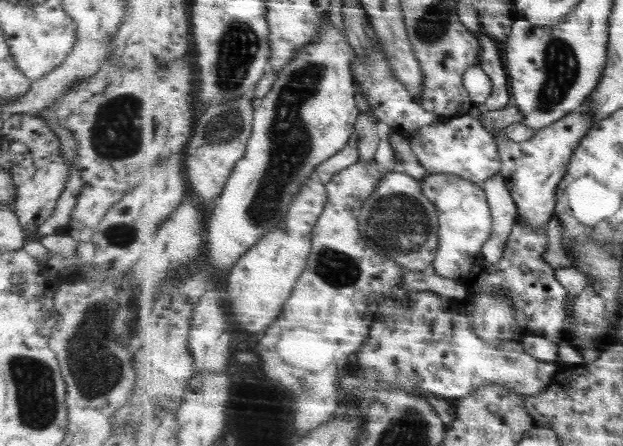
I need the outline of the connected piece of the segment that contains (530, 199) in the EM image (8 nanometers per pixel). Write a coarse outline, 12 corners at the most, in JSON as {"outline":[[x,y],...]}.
{"outline":[[590,101],[517,142],[515,103],[481,109],[521,220],[548,226],[560,184],[596,125]]}

